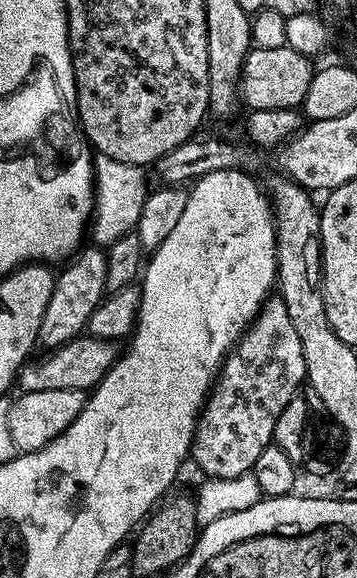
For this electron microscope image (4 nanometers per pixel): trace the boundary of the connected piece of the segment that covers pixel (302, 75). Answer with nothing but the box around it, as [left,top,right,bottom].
[240,46,313,110]

